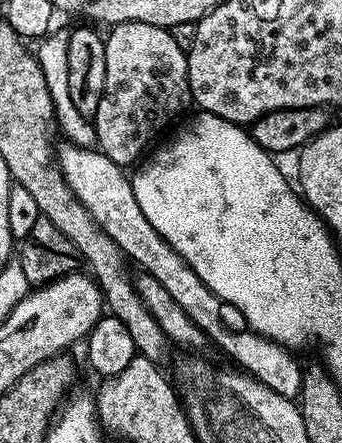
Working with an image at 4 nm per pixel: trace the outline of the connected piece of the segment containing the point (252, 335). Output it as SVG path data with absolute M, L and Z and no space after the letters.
M71 143L59 146L58 160L68 186L78 195L78 199L86 207L86 211L90 211L90 215L95 219L96 226L100 228L101 233L110 235L110 239L114 239L114 243L118 243L118 247L133 266L141 265L139 268L143 272L154 275L154 279L158 279L158 283L162 283L162 287L166 287L166 292L173 297L174 303L179 303L182 306L182 311L186 311L186 315L190 315L192 322L207 335L213 346L217 345L226 356L233 357L237 361L233 362L243 372L257 377L262 384L273 389L278 395L293 399L299 398L300 384L304 375L302 365L296 362L297 354L284 345L280 345L274 339L254 331L250 327L250 323L246 323L246 315L242 315L242 311L238 311L238 307L234 307L223 301L218 295L214 295L214 291L210 291L210 287L206 287L206 283L202 283L202 279L198 279L198 275L192 270L190 263L186 263L186 259L182 259L182 255L178 255L178 251L174 251L174 247L170 247L170 243L166 243L166 239L162 239L158 235L158 231L154 231L154 227L150 227L150 219L146 219L146 215L142 215L142 207L138 207L138 199L134 199L129 174L121 166L115 165L105 153L101 153L95 148Z

